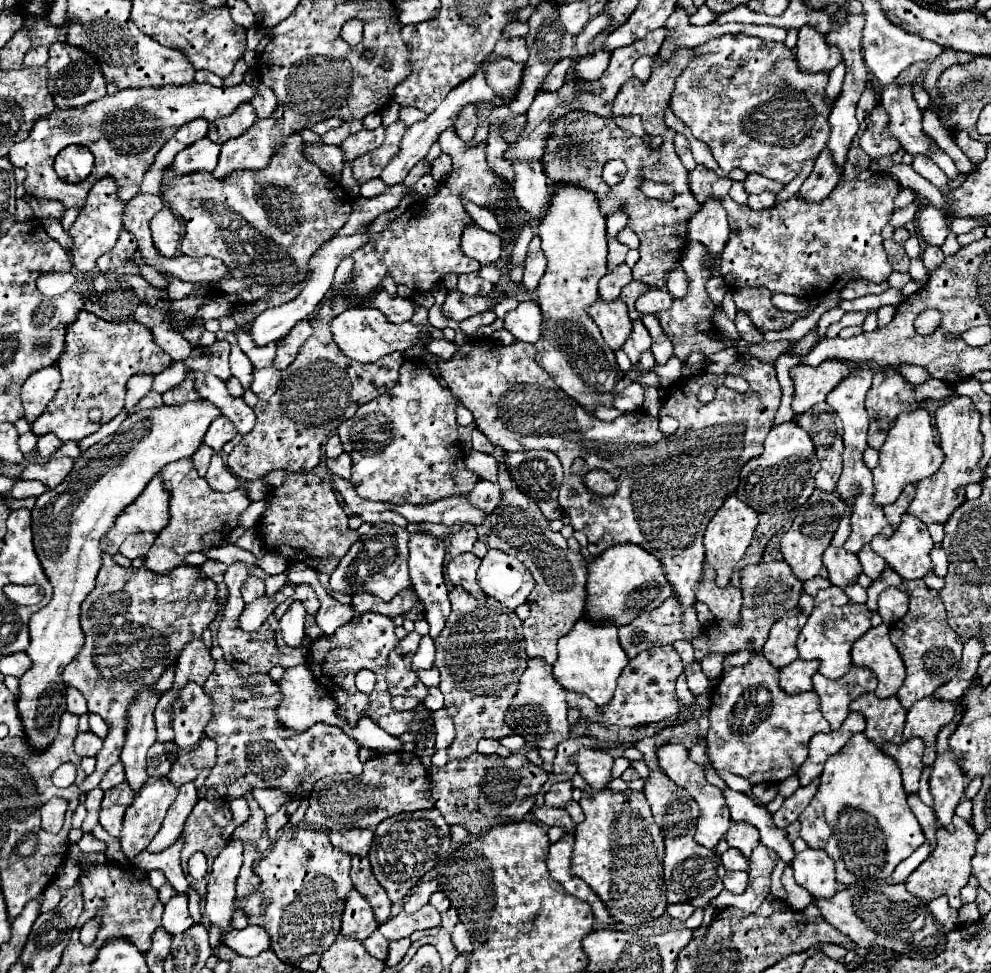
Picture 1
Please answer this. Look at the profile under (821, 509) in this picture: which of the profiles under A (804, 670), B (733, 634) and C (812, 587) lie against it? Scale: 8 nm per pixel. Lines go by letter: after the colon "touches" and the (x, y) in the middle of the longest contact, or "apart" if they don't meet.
A: apart
B: touches (792, 571)
C: touches (815, 576)

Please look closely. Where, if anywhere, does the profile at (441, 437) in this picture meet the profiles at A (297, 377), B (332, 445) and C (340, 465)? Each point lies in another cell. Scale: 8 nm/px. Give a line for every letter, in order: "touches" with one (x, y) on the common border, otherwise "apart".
A: touches (372, 399)
B: touches (340, 440)
C: touches (351, 461)

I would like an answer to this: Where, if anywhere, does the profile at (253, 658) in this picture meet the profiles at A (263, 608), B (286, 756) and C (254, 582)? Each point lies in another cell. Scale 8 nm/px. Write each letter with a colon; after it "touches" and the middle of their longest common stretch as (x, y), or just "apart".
A: touches (251, 630)
B: touches (240, 675)
C: touches (241, 592)

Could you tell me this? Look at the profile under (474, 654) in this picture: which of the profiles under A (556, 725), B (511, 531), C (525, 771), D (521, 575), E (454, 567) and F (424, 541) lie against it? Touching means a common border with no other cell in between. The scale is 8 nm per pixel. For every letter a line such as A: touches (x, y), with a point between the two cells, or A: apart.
A: touches (513, 697)
B: touches (523, 640)
C: touches (464, 757)
D: touches (499, 602)
E: touches (467, 591)
F: touches (448, 615)

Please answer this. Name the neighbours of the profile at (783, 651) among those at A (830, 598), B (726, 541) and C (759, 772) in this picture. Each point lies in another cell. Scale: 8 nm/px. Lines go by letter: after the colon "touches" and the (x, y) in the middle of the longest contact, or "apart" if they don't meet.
A: touches (803, 626)
B: apart
C: touches (768, 661)

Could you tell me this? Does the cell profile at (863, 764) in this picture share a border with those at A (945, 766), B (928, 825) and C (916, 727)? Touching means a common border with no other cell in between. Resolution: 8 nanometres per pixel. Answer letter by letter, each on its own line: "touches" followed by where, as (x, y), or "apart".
A: apart
B: touches (915, 817)
C: apart

